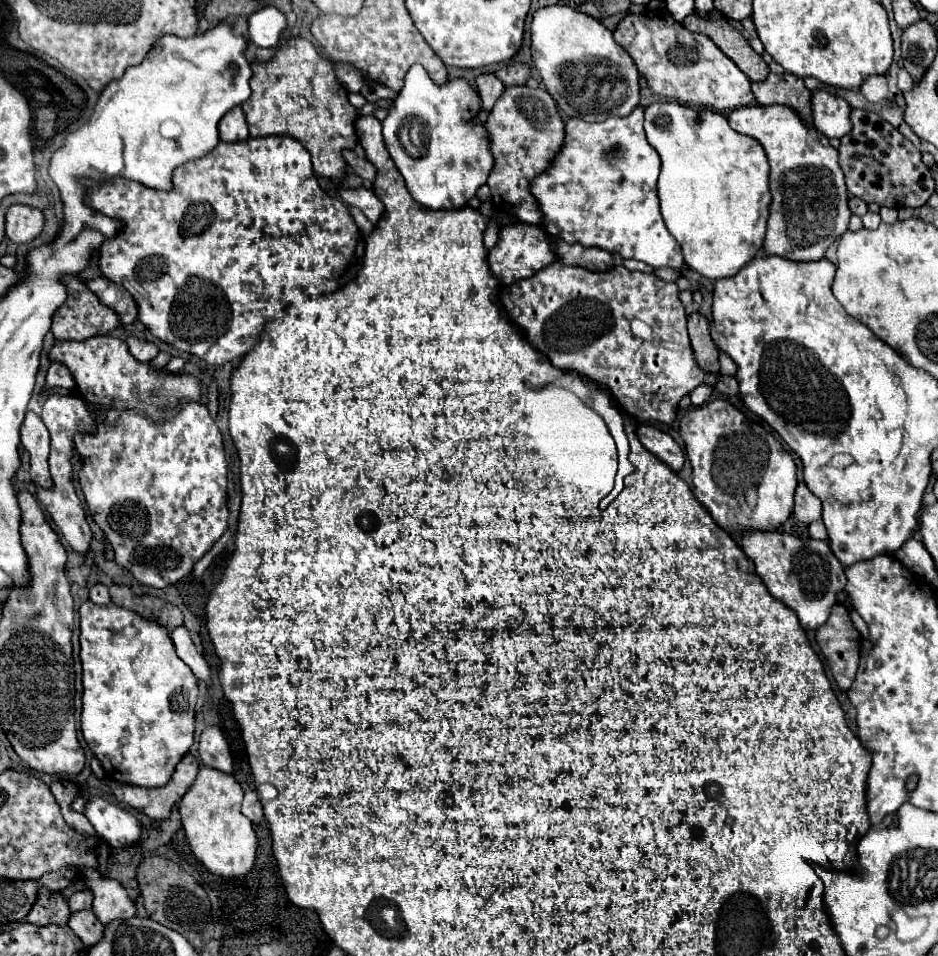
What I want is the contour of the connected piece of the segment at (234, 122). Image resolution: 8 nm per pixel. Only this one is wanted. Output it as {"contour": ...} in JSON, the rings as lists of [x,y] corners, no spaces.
{"contour":[[[233,107],[221,121],[219,121],[219,139],[223,143],[235,143],[249,139],[245,115],[241,107]]]}

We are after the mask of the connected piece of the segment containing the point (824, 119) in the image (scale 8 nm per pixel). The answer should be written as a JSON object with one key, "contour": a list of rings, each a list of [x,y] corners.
{"contour":[[[815,89],[811,95],[811,103],[813,103],[813,125],[819,133],[823,133],[825,137],[841,139],[845,133],[851,131],[849,105],[845,99]]]}

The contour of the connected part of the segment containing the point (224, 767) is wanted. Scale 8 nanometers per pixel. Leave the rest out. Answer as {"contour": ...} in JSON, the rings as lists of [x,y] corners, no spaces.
{"contour":[[[209,725],[201,733],[199,757],[201,757],[201,763],[207,767],[215,767],[225,773],[233,771],[233,759],[231,759],[229,745],[217,725]]]}

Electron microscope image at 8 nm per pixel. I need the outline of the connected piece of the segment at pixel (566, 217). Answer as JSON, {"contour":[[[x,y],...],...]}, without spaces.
{"contour":[[[637,105],[637,109],[633,109],[633,113],[629,113],[627,117],[609,117],[603,123],[587,123],[583,119],[569,119],[567,125],[565,125],[565,147],[555,157],[553,165],[541,177],[535,177],[533,179],[531,191],[537,197],[537,201],[541,203],[541,211],[545,215],[545,231],[547,233],[559,235],[567,243],[577,241],[577,243],[581,243],[585,247],[601,247],[601,249],[605,249],[609,253],[619,253],[623,259],[637,259],[637,261],[643,261],[643,263],[647,263],[651,267],[673,267],[673,269],[681,269],[683,267],[681,247],[677,245],[677,241],[673,239],[673,235],[667,231],[667,227],[663,223],[663,217],[659,213],[659,197],[657,197],[657,189],[655,189],[657,177],[659,177],[659,157],[657,157],[657,151],[649,145],[649,141],[645,137],[645,131],[643,131],[643,115],[645,115],[645,109],[641,105]]]}

